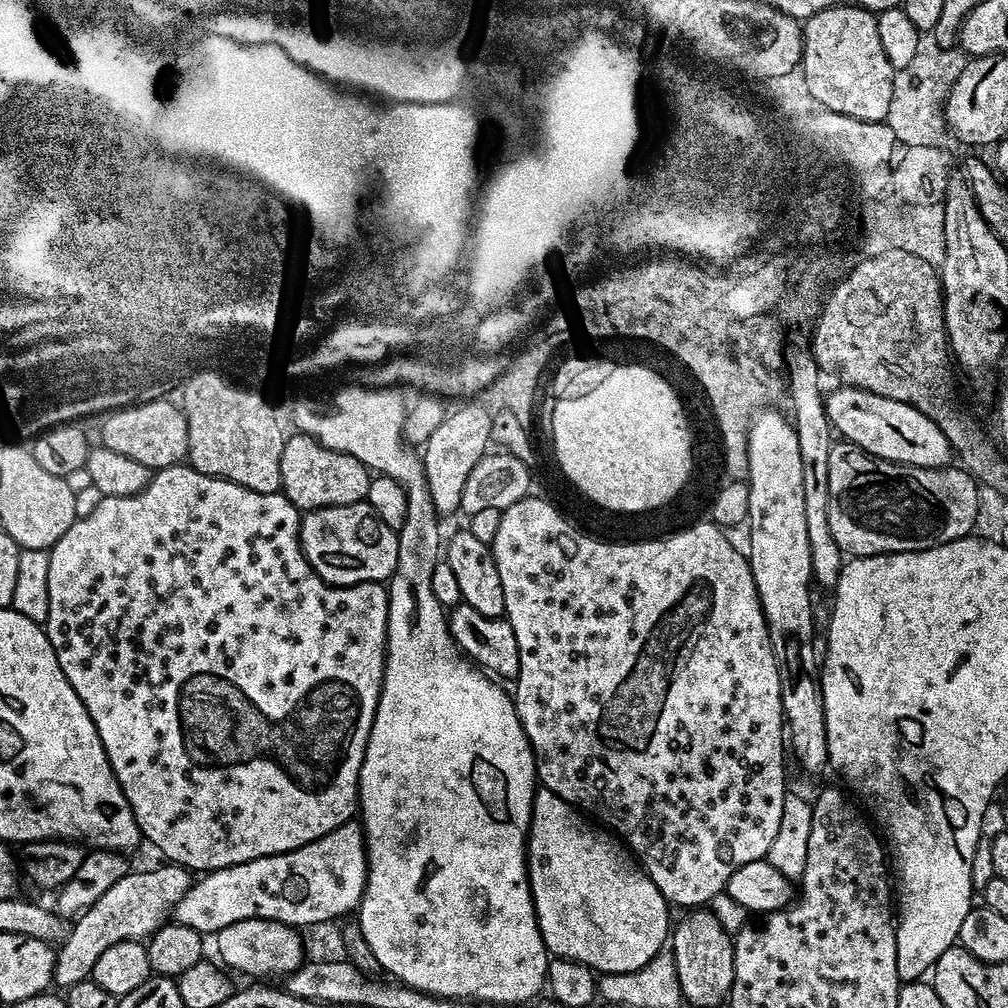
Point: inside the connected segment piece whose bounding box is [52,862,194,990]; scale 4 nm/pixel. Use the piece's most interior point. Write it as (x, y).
(136, 906)

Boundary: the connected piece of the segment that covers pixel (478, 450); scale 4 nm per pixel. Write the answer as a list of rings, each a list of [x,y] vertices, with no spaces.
[[[476,402],[461,403],[457,412],[449,411],[444,417],[442,426],[430,434],[430,438],[422,446],[424,473],[430,490],[430,498],[434,502],[437,513],[456,512],[460,507],[462,490],[466,486],[466,478],[470,478],[470,470],[478,466],[490,448],[491,420],[493,413]]]

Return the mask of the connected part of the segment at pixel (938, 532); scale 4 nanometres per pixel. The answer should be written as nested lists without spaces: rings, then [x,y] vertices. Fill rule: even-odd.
[[[847,442],[833,443],[830,450],[830,510],[828,511],[828,521],[830,522],[830,534],[834,534],[834,542],[838,542],[841,553],[852,558],[862,556],[883,556],[886,552],[921,552],[934,546],[942,546],[946,542],[962,540],[972,532],[978,511],[978,498],[980,484],[970,473],[965,472],[960,466],[945,466],[942,468],[915,468],[909,464],[895,464],[889,460],[883,460],[877,456],[871,456],[858,446]]]

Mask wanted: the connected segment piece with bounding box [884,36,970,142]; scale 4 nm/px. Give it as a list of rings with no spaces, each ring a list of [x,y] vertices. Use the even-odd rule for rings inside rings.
[[[922,36],[916,53],[905,70],[893,75],[890,110],[884,121],[900,140],[907,142],[942,142],[948,136],[943,111],[939,108],[953,82],[968,65],[969,56],[958,46],[949,49],[938,45],[932,36]]]

